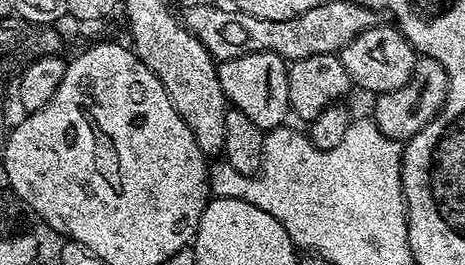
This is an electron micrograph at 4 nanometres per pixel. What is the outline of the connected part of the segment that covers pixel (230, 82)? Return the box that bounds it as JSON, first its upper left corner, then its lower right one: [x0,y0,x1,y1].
[217,51,289,129]

